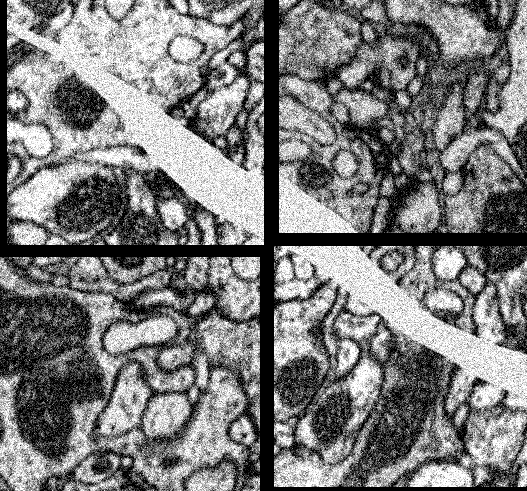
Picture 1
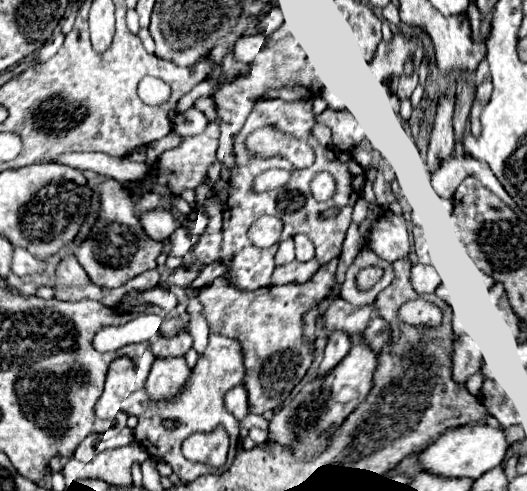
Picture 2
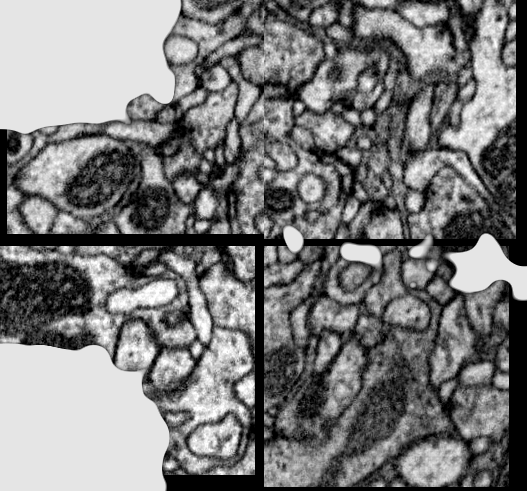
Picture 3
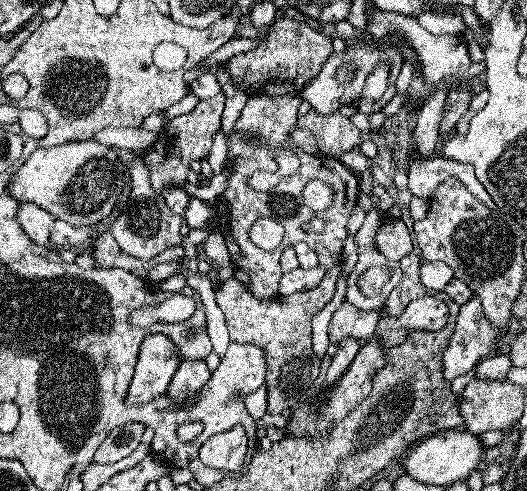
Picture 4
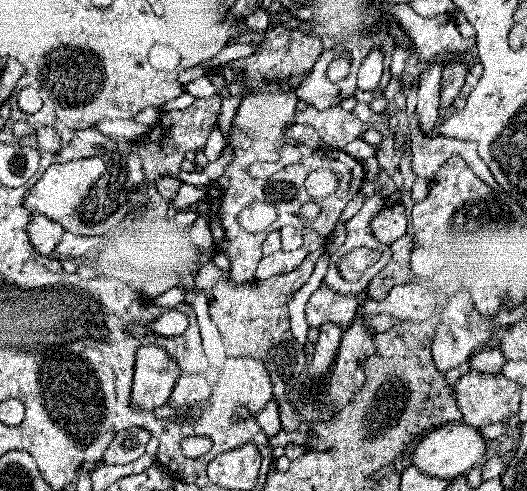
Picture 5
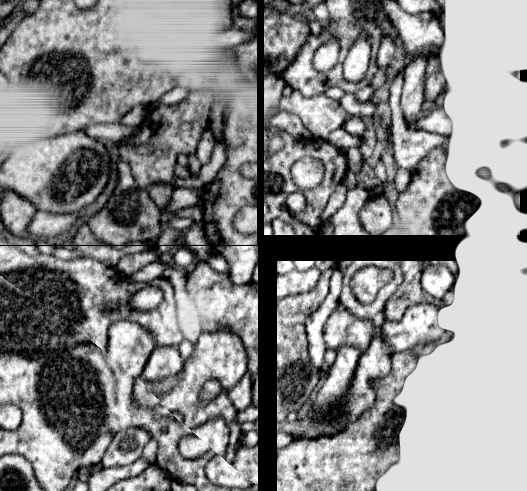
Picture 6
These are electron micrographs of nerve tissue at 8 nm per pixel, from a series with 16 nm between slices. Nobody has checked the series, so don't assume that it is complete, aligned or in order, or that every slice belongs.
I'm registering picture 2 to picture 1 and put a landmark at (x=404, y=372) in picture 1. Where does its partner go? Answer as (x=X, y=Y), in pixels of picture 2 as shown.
(x=399, y=358)

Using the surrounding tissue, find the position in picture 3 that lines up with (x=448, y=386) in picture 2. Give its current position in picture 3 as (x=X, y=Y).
(x=423, y=393)

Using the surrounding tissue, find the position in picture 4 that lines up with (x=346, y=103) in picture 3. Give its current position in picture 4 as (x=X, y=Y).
(x=354, y=105)

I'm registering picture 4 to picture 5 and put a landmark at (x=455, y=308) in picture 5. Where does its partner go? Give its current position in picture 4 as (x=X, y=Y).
(x=467, y=317)

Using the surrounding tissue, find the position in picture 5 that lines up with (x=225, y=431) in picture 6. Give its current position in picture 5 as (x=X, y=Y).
(x=256, y=456)

